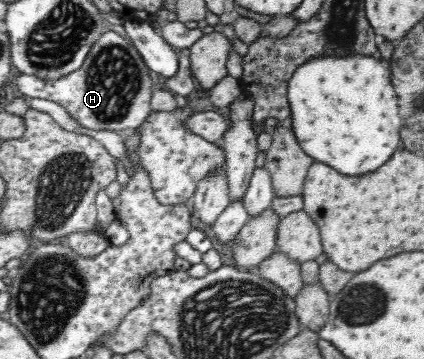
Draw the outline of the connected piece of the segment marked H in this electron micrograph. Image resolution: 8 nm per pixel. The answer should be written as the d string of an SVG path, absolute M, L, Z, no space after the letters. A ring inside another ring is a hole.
M113 31L104 32L93 44L85 62L75 72L54 81L43 81L35 76L20 74L17 86L25 97L51 100L65 108L65 111L77 121L79 127L87 130L130 131L139 128L153 111L151 99L156 86L149 76L149 68L127 37L121 37Z

